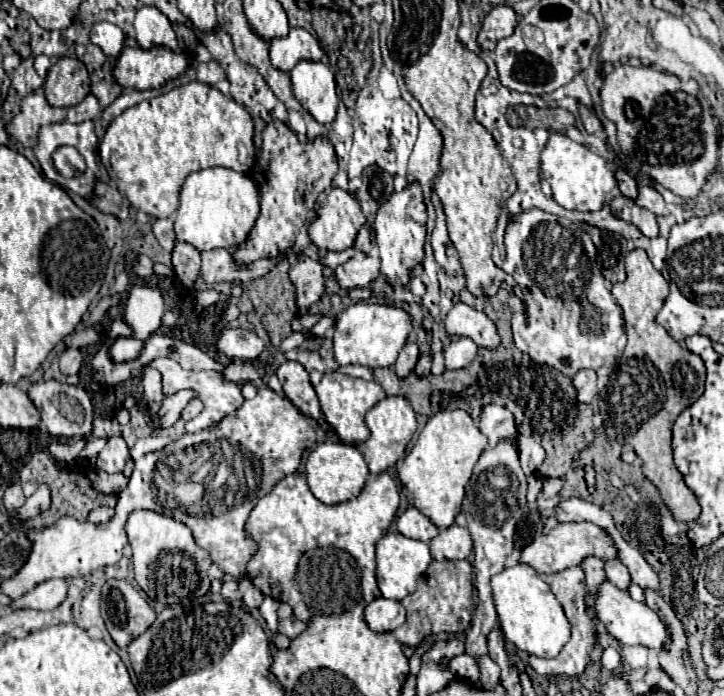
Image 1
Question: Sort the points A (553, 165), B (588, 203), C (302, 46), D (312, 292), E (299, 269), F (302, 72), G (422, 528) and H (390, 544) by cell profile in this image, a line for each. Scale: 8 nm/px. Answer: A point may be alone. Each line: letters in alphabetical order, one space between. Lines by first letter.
A B
C
D E
F
G
H

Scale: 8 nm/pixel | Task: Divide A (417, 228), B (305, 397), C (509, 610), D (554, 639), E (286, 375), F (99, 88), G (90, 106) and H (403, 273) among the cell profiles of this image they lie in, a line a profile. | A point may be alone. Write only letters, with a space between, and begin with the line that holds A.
A H
B E
C D
F
G

